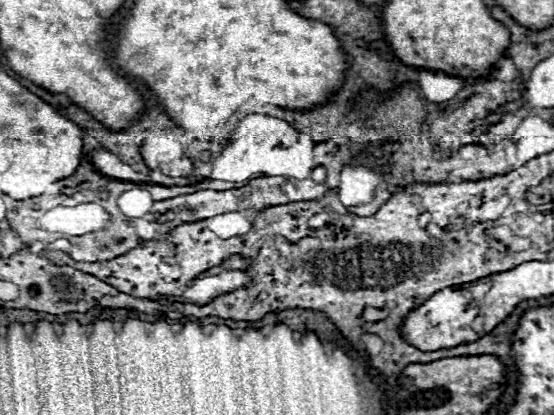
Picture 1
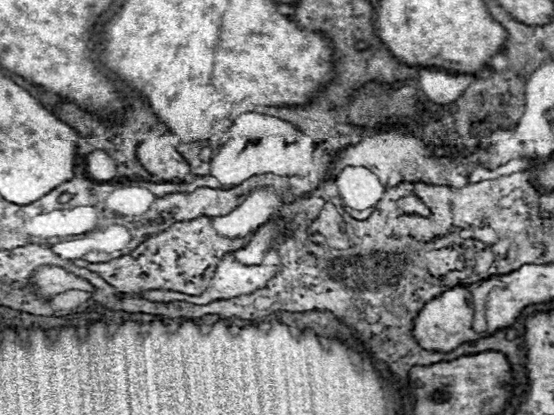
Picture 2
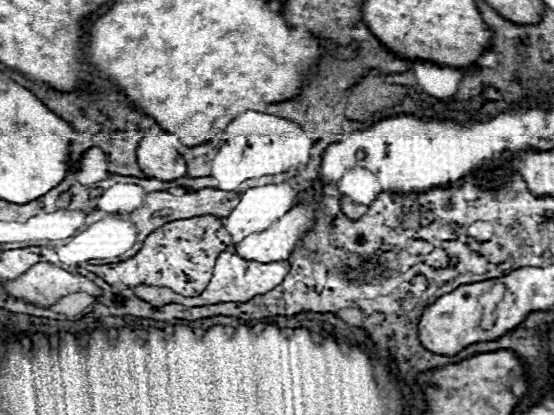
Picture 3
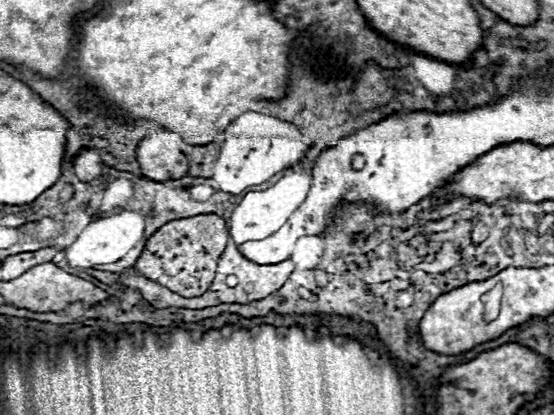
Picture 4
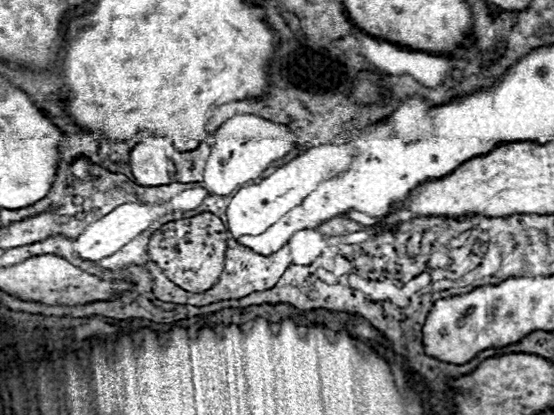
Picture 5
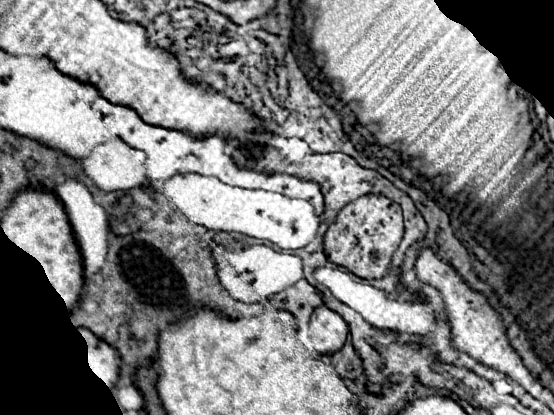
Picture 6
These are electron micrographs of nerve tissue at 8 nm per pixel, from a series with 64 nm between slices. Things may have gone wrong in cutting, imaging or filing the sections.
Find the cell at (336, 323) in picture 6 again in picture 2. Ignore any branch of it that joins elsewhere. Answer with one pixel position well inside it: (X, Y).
(156, 155)

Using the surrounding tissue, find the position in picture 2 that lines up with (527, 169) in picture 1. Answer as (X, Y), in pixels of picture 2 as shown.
(524, 173)

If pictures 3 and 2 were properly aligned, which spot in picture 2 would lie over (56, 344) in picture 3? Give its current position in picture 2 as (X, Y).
(51, 345)

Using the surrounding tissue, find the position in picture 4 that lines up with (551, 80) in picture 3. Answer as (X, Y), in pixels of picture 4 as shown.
(553, 82)

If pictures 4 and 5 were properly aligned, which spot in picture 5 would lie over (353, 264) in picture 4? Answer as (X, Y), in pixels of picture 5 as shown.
(351, 257)

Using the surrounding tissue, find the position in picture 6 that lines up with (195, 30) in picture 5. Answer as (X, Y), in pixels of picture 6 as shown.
(206, 385)

